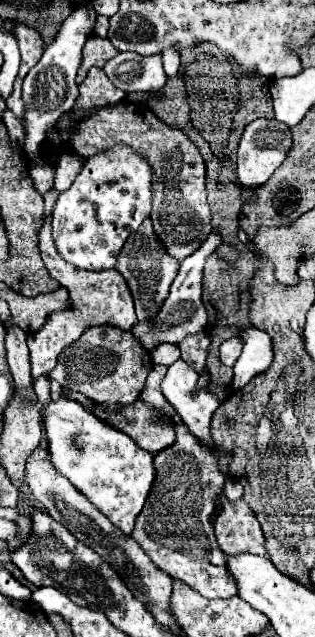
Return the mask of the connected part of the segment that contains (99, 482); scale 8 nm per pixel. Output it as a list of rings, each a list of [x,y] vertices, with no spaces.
[[[67,398],[53,400],[47,406],[43,426],[47,430],[51,460],[59,472],[67,476],[67,480],[117,528],[121,528],[123,534],[131,534],[135,518],[143,509],[155,480],[153,454],[141,450],[123,432],[101,424],[97,416]]]

